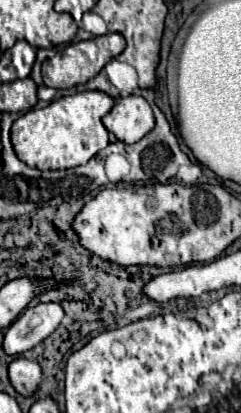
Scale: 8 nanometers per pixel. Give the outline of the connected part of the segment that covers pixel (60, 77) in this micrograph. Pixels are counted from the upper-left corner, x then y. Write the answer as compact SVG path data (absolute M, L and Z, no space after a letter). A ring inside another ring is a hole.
M108 33L104 37L96 37L96 39L72 43L62 53L58 53L56 57L52 57L42 64L43 83L44 85L48 85L48 87L54 87L54 89L68 89L68 87L84 85L86 81L90 81L92 77L96 77L100 73L100 69L110 59L114 59L116 55L120 55L122 49L124 49L124 37L120 33Z

